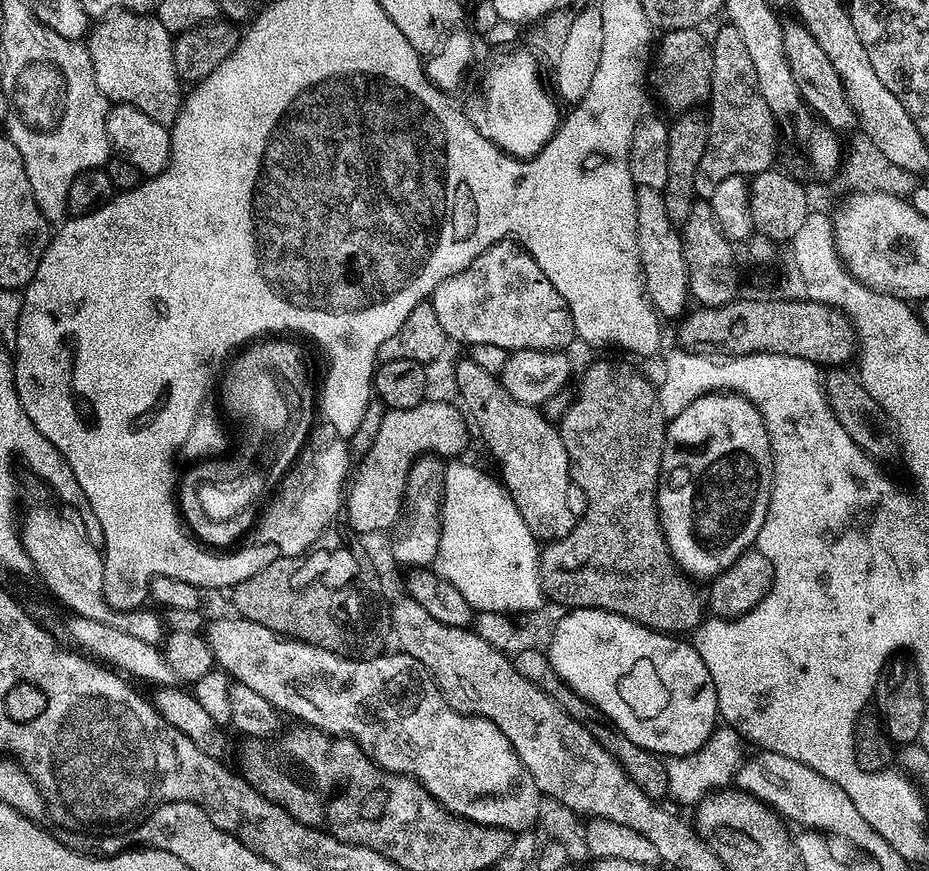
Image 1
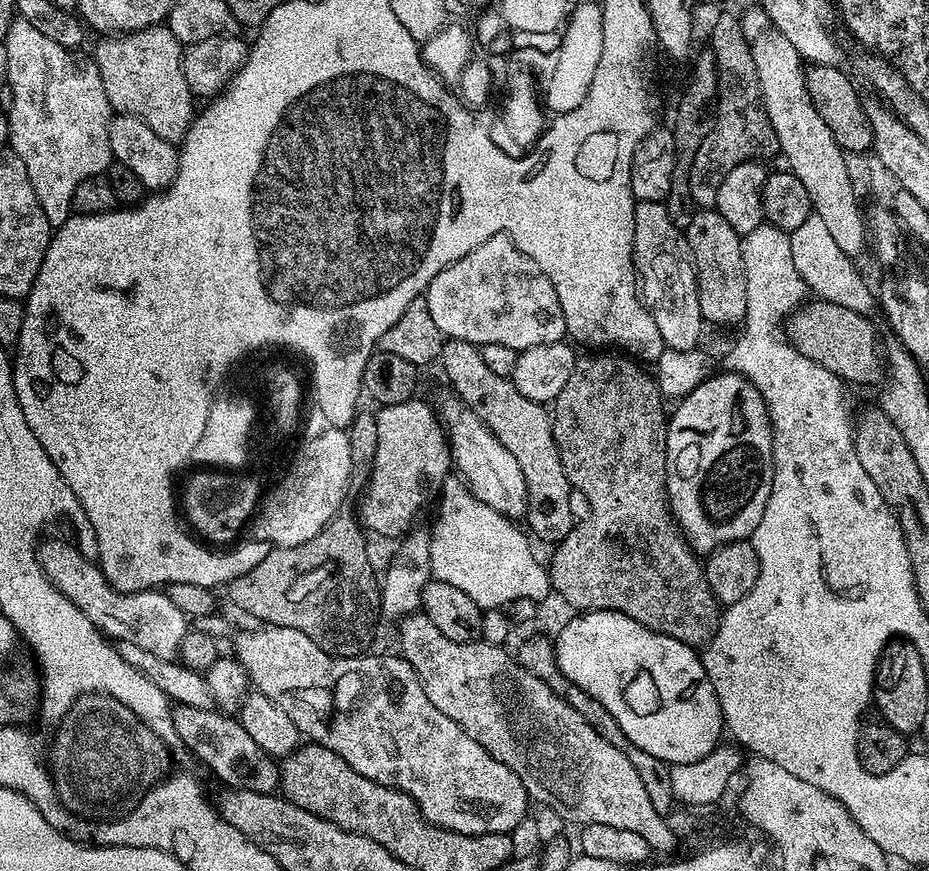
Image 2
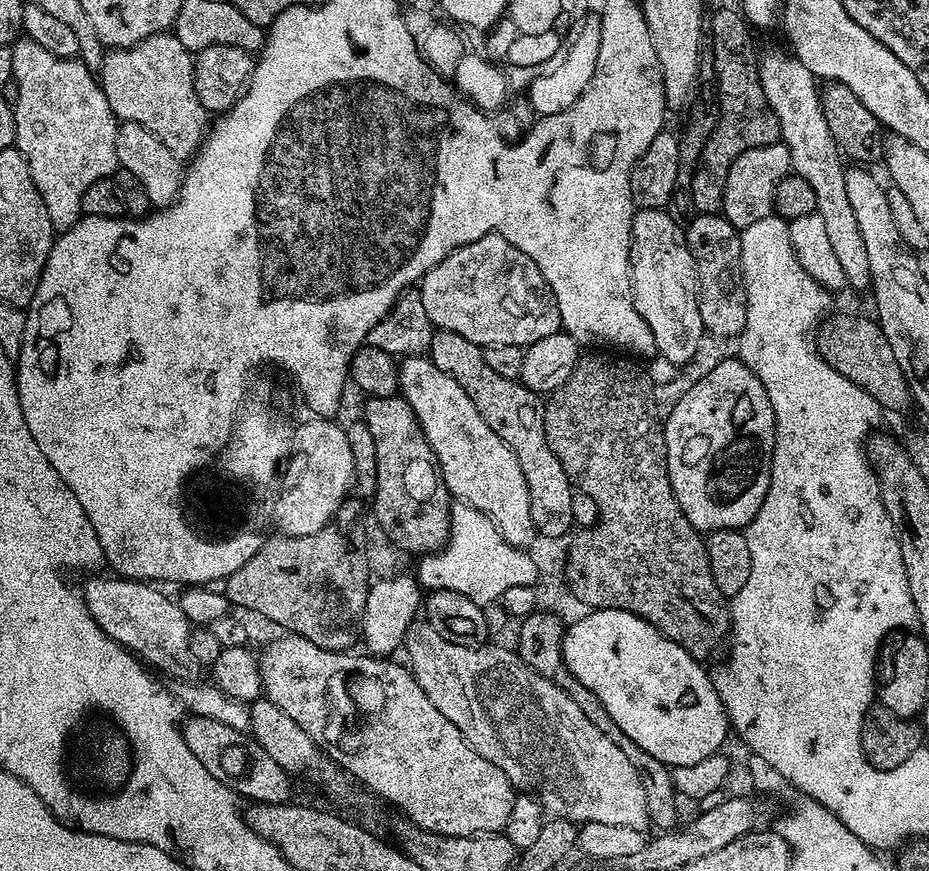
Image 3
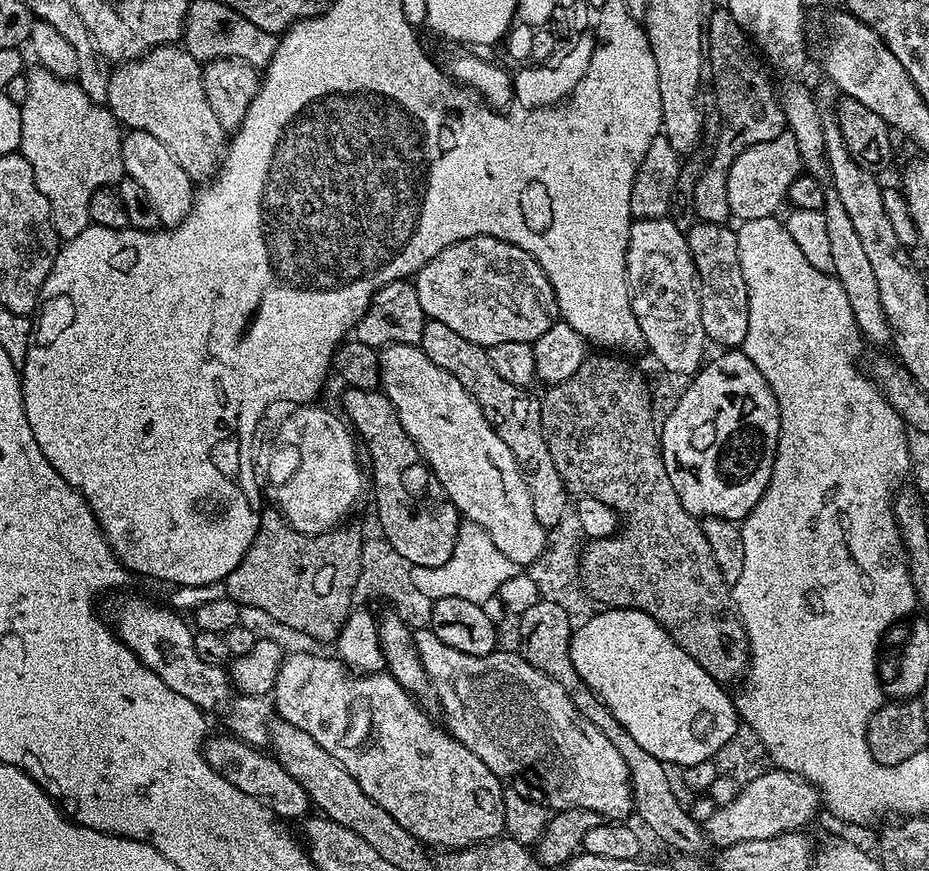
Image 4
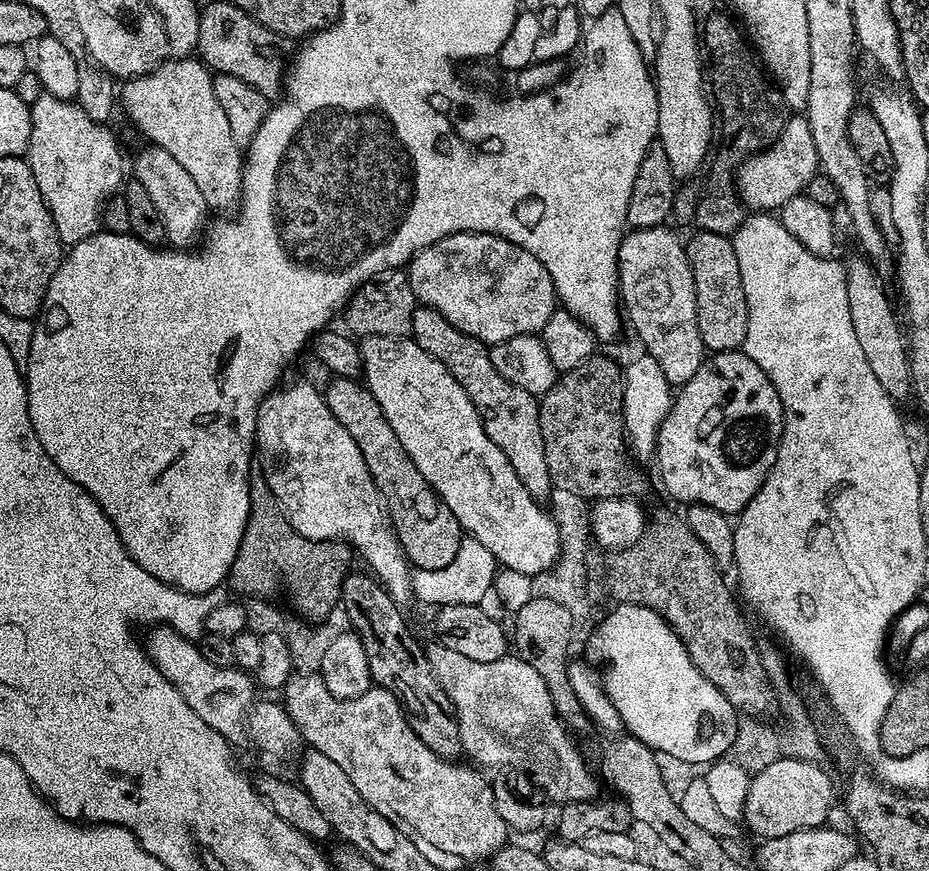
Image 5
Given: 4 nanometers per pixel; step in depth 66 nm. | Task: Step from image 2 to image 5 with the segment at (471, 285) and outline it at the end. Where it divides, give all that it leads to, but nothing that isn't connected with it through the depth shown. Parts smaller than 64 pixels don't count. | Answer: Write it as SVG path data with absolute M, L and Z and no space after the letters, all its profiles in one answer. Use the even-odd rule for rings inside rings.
M455 232L443 236L436 244L426 246L406 265L410 290L423 307L438 310L450 326L478 338L486 345L518 338L518 334L543 333L546 322L558 311L556 287L546 274L546 266L522 246L489 232Z

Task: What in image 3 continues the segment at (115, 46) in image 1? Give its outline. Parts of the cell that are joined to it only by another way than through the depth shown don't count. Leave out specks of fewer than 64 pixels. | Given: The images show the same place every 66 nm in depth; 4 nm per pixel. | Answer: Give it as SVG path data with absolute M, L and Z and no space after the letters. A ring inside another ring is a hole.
M171 31L159 32L129 48L113 48L105 55L104 65L98 70L100 88L106 94L106 102L110 102L110 110L114 110L117 121L134 122L138 126L146 126L170 154L181 162L191 161L208 135L210 114L198 102L198 90L194 90L194 56L178 42Z

